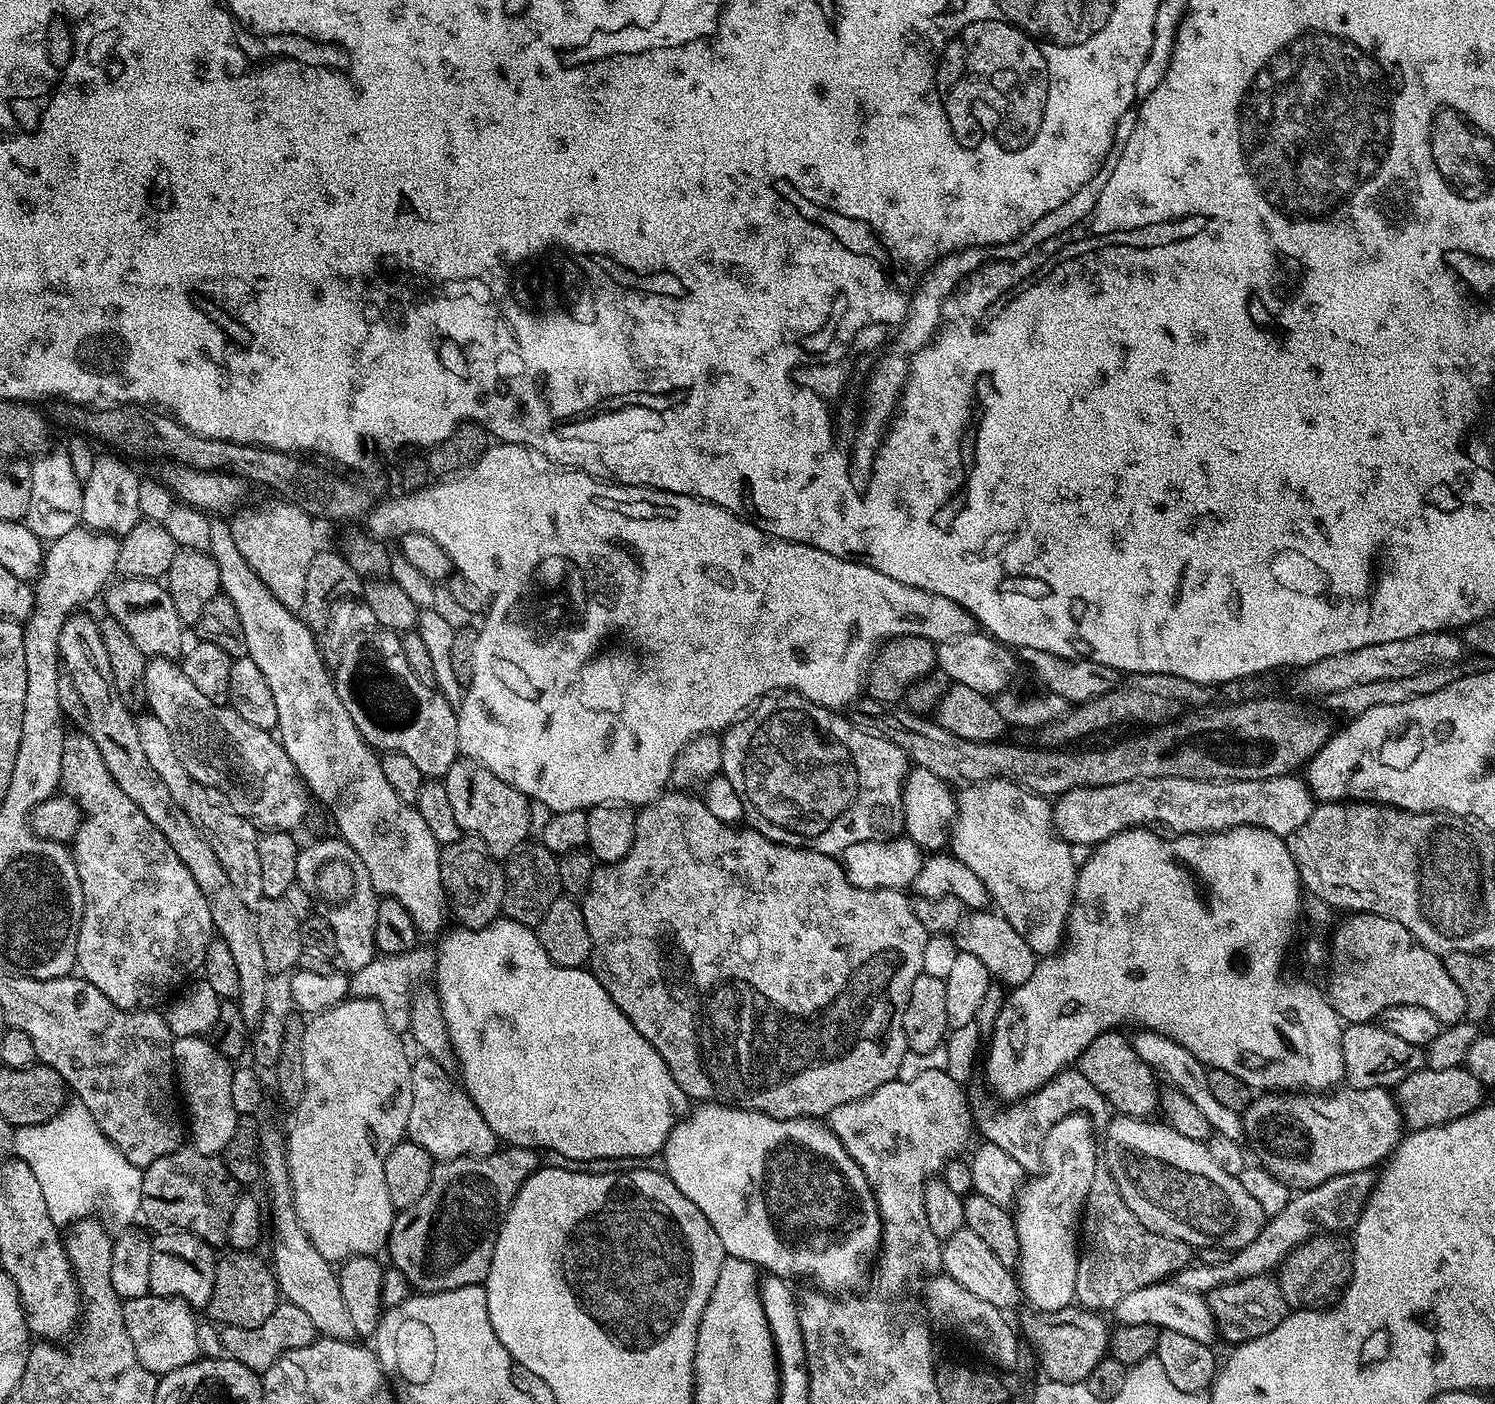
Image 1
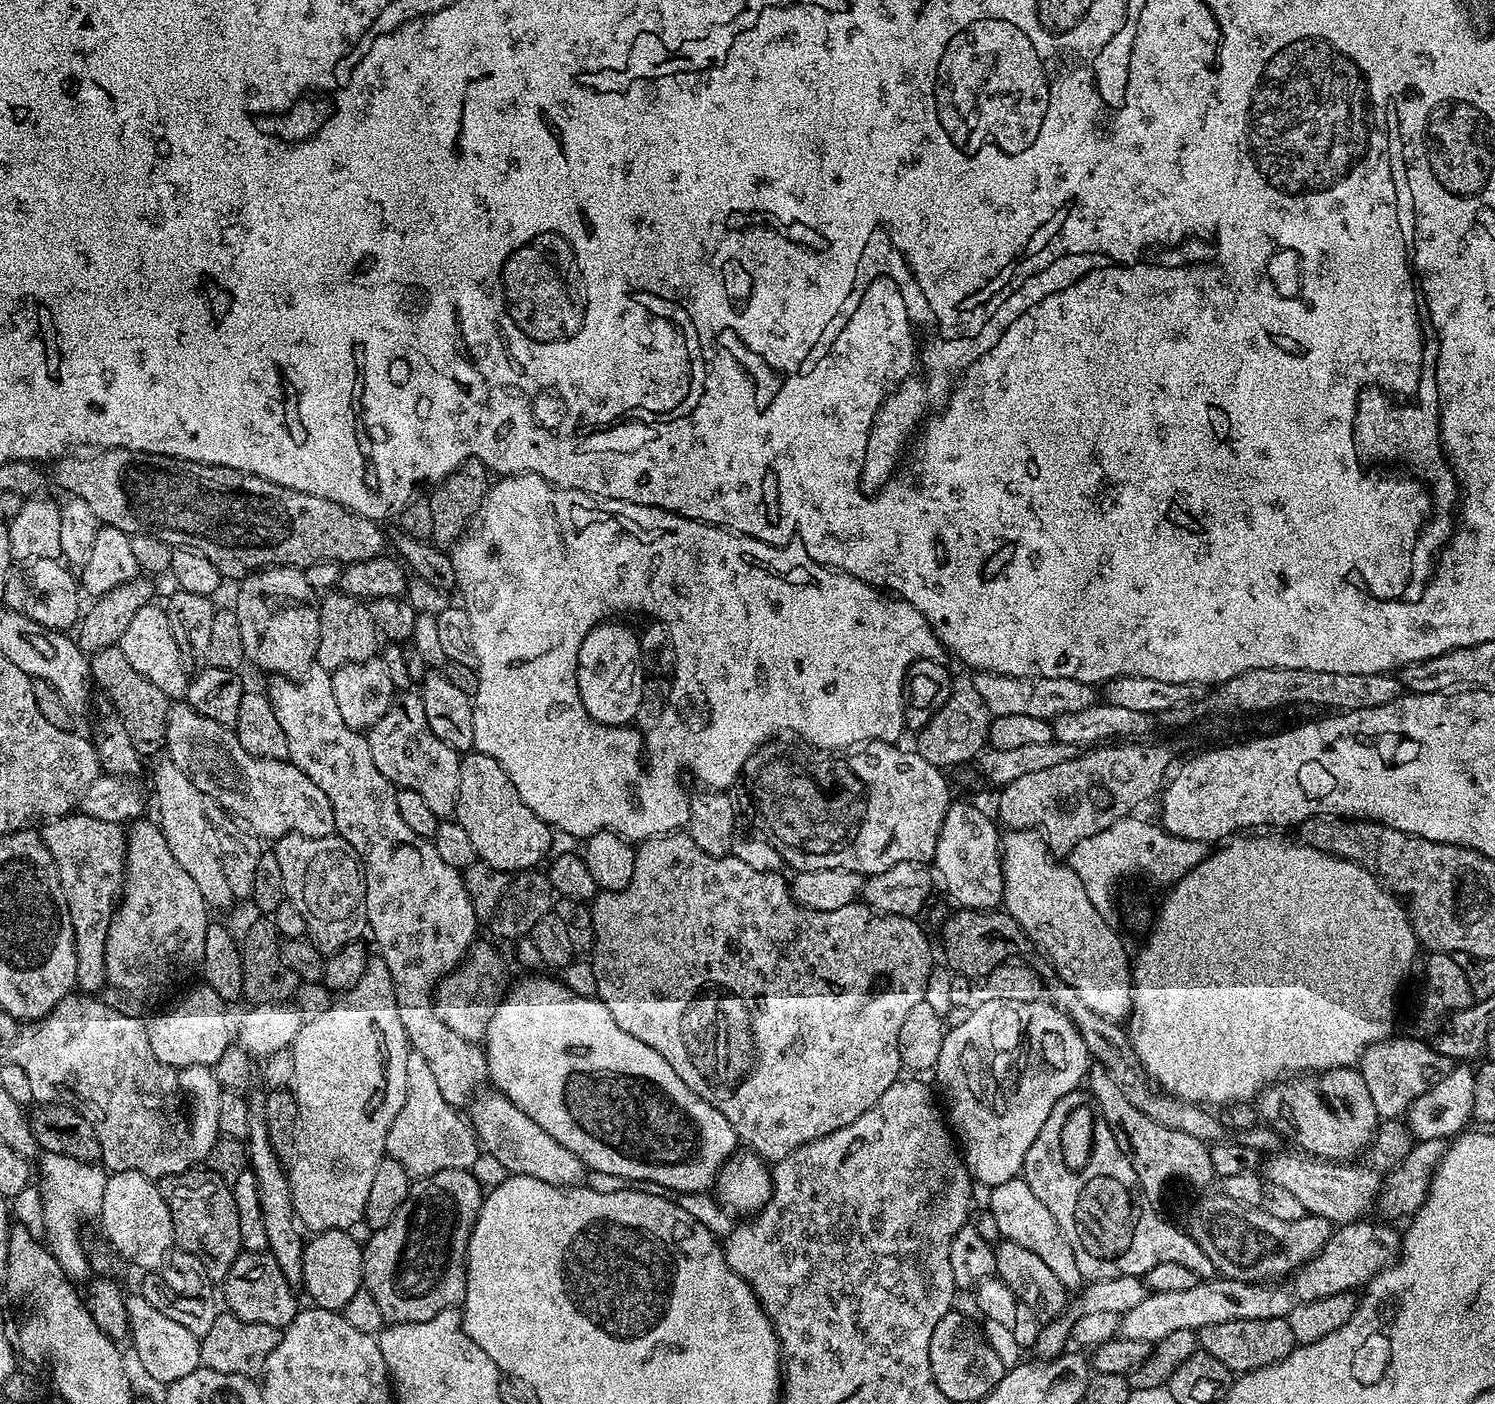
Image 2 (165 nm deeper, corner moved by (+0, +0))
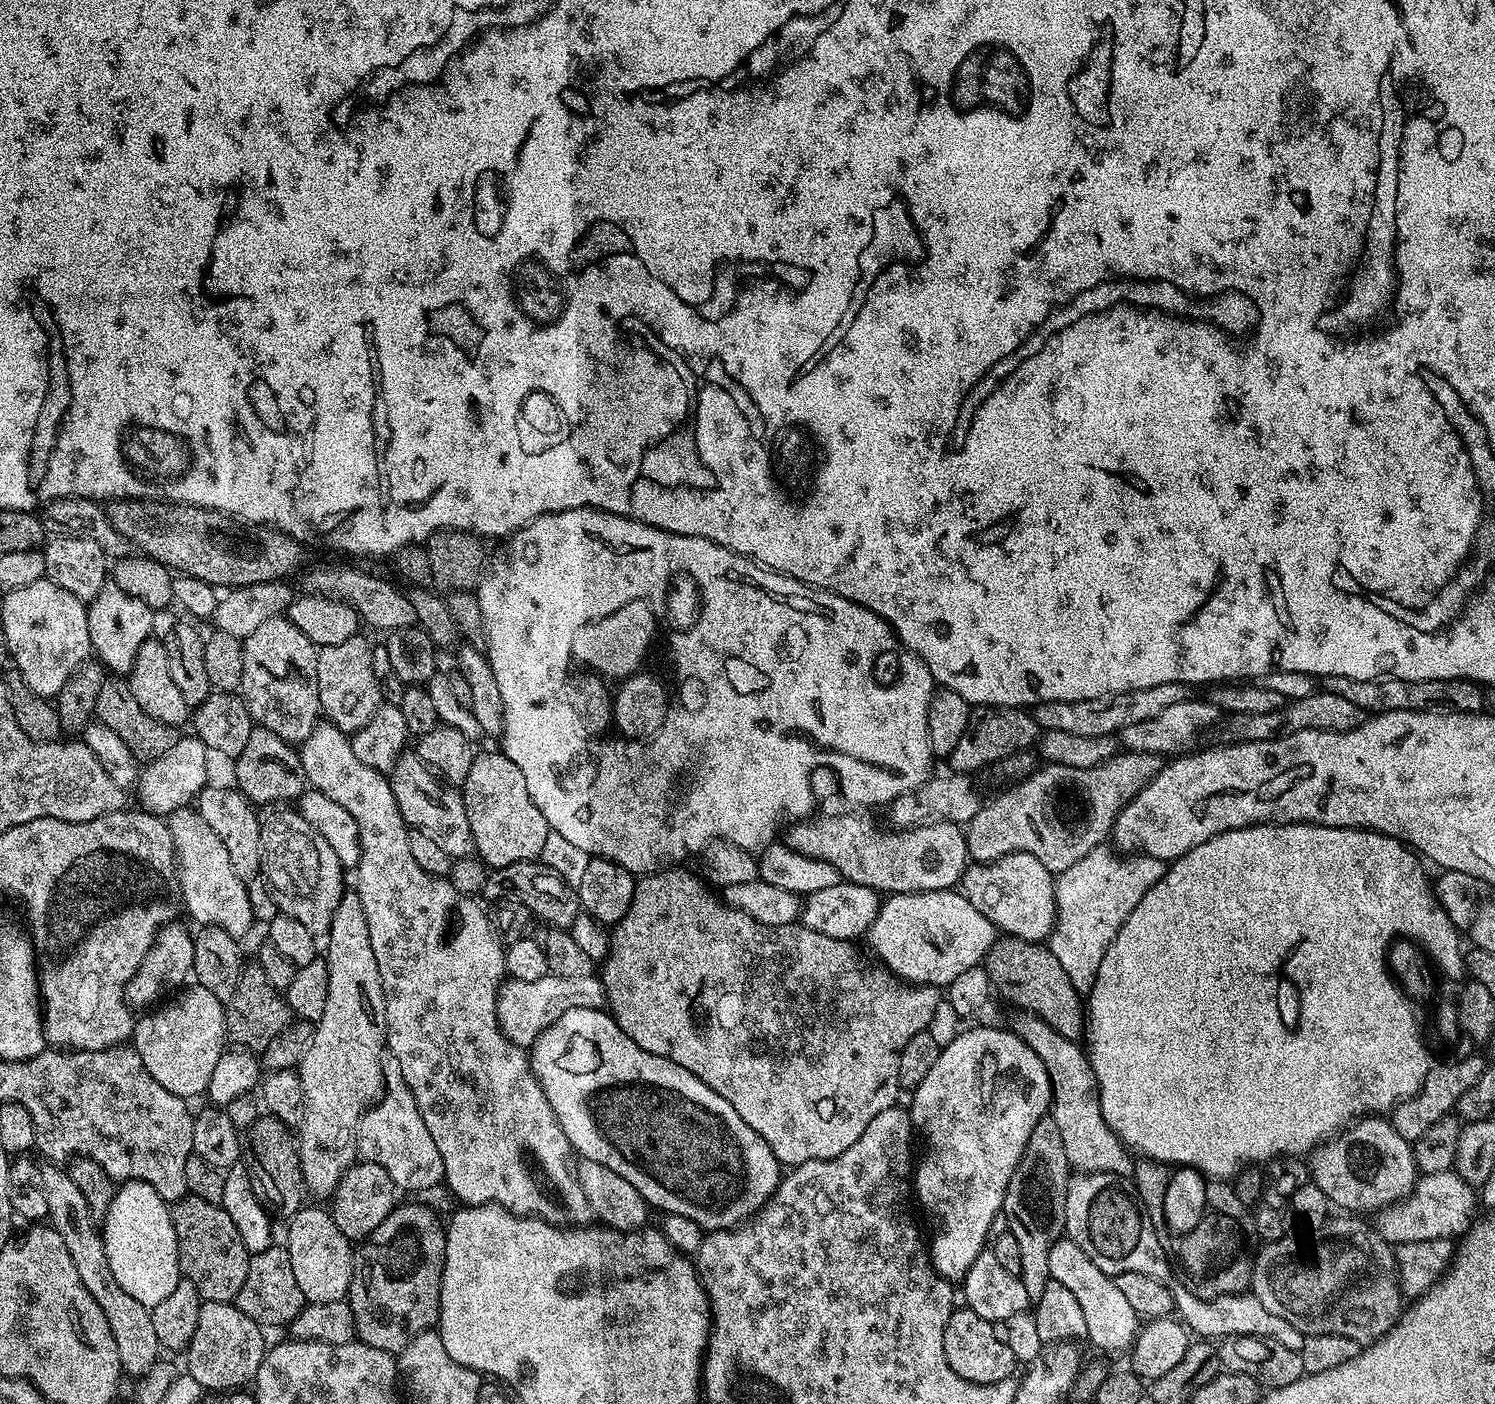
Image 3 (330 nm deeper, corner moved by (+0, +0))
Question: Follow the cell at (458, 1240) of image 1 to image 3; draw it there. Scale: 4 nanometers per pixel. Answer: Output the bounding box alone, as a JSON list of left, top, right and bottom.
[346,1204,446,1354]

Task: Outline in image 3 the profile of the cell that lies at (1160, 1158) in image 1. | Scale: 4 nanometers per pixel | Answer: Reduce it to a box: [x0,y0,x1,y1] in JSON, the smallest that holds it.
[1250,1214,1404,1346]

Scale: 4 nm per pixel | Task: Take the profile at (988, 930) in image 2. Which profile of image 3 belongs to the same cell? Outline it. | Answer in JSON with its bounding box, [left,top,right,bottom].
[983,937,1086,1041]

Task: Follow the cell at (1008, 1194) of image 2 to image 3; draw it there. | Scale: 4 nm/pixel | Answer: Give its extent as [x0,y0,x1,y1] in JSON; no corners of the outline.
[1048,1238,1138,1353]

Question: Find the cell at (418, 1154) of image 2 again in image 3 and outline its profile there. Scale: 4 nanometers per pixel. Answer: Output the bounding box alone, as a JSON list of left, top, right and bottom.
[356,1054,443,1193]

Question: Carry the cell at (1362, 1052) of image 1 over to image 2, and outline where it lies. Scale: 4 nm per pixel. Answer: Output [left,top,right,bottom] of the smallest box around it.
[1358,1034,1454,1120]

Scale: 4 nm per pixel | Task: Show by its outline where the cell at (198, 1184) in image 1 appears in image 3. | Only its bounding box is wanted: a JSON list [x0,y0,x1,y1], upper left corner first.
[171,1194,250,1303]

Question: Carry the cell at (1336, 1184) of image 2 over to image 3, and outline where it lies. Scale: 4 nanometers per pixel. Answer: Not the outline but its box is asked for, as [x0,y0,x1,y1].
[1374,1170,1478,1246]

